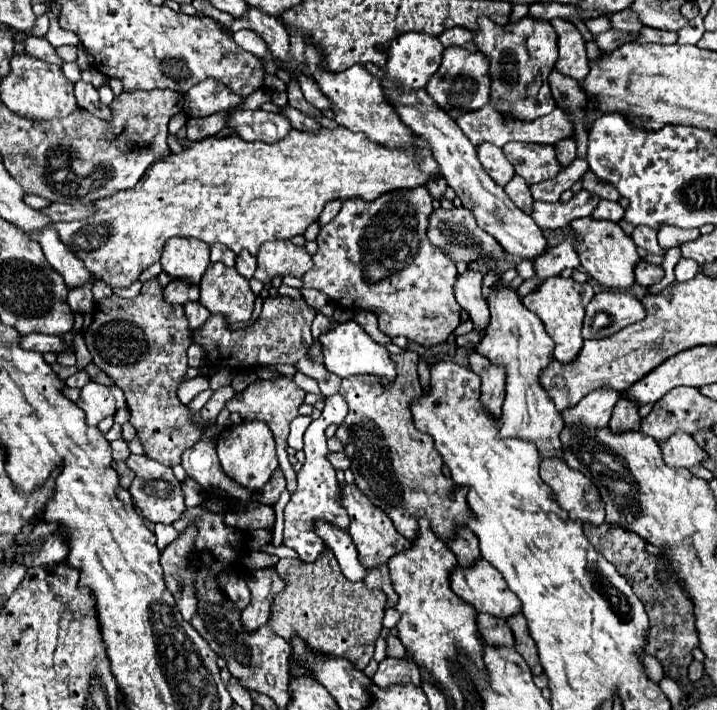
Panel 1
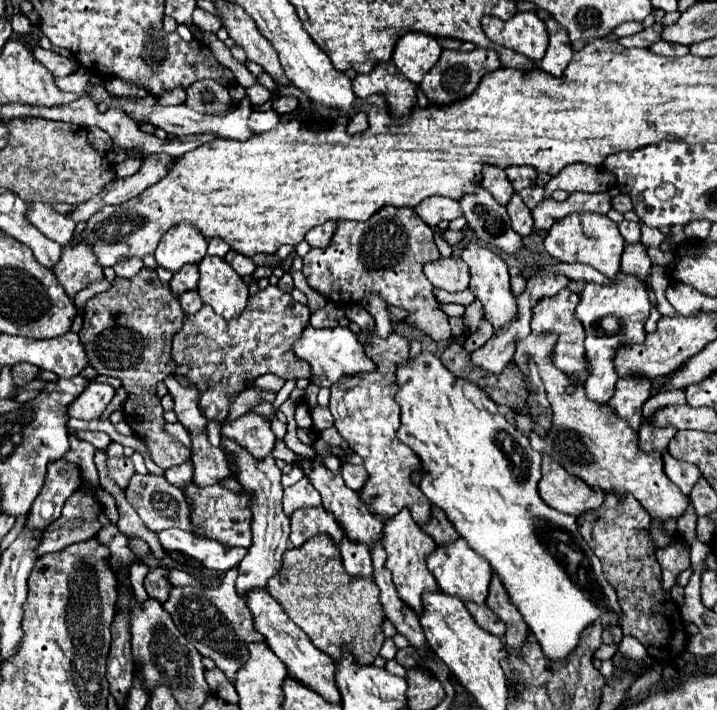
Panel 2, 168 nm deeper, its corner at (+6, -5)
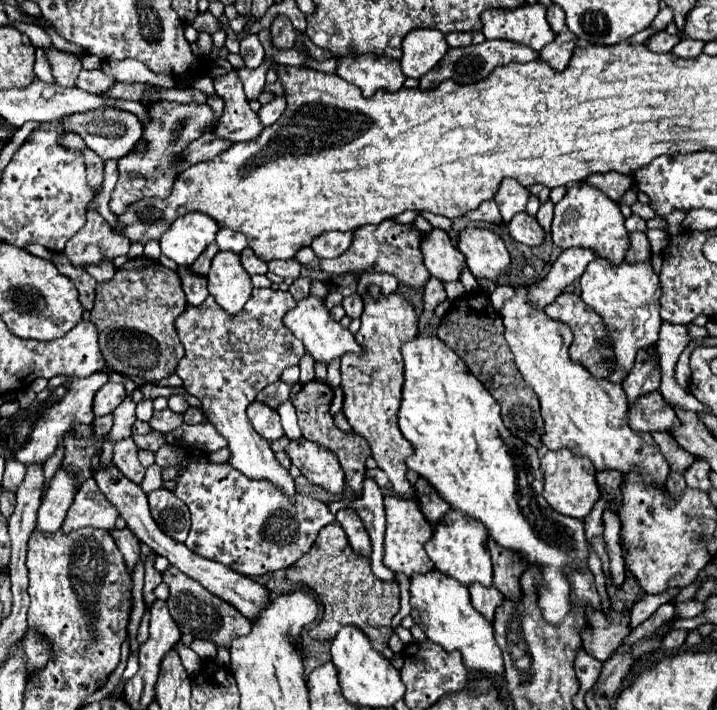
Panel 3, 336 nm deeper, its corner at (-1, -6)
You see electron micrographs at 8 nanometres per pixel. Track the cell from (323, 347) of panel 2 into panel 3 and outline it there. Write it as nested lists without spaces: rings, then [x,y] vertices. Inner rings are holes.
[[[308,296],[306,300],[298,302],[298,306],[284,316],[284,326],[304,344],[306,352],[314,358],[314,362],[322,362],[328,366],[332,360],[342,358],[348,352],[364,354],[364,348],[354,340],[354,334],[348,328],[344,328],[340,322],[334,322],[330,318],[330,312],[322,306],[320,298]]]

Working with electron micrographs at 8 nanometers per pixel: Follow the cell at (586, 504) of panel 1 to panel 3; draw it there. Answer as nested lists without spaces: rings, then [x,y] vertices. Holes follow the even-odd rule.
[[[544,452],[542,454],[542,470],[544,470],[544,498],[546,502],[560,514],[580,518],[584,520],[590,512],[592,506],[600,500],[600,486],[596,482],[596,468],[590,460],[580,460],[578,456],[572,456],[570,452]]]

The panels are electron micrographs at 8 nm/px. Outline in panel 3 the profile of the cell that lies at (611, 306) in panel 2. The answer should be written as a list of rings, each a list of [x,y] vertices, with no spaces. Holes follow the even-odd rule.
[[[592,260],[580,278],[582,300],[588,308],[596,310],[598,316],[606,324],[606,336],[602,340],[608,342],[612,350],[614,368],[608,376],[610,382],[622,384],[622,380],[632,370],[636,352],[640,348],[648,348],[656,344],[660,332],[660,280],[654,274],[650,262],[648,264],[620,264],[612,268],[608,260]]]

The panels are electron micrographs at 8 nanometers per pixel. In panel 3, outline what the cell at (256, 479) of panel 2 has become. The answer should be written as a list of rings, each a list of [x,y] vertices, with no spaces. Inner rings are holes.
[[[254,288],[240,314],[228,314],[212,296],[208,296],[204,304],[188,306],[176,320],[176,330],[186,352],[176,366],[176,374],[182,378],[186,392],[202,402],[208,422],[228,440],[230,466],[252,480],[272,482],[290,498],[296,492],[294,478],[280,466],[270,444],[262,436],[256,436],[252,424],[248,424],[246,408],[260,390],[280,380],[284,368],[298,366],[300,358],[306,354],[304,344],[300,344],[300,340],[282,324],[284,314],[292,308],[296,308],[296,300],[290,292]]]

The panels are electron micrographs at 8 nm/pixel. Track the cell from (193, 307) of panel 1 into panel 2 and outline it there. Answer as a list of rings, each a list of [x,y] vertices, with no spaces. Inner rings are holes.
[[[187,291],[185,295],[181,295],[179,301],[181,301],[181,307],[183,307],[185,313],[197,313],[201,309],[201,305],[203,305],[197,291]]]

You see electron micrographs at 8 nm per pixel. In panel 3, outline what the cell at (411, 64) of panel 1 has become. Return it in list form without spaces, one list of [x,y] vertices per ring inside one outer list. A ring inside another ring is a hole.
[[[420,28],[410,30],[402,40],[402,72],[408,78],[422,78],[428,74],[448,52],[448,42],[440,30]]]

